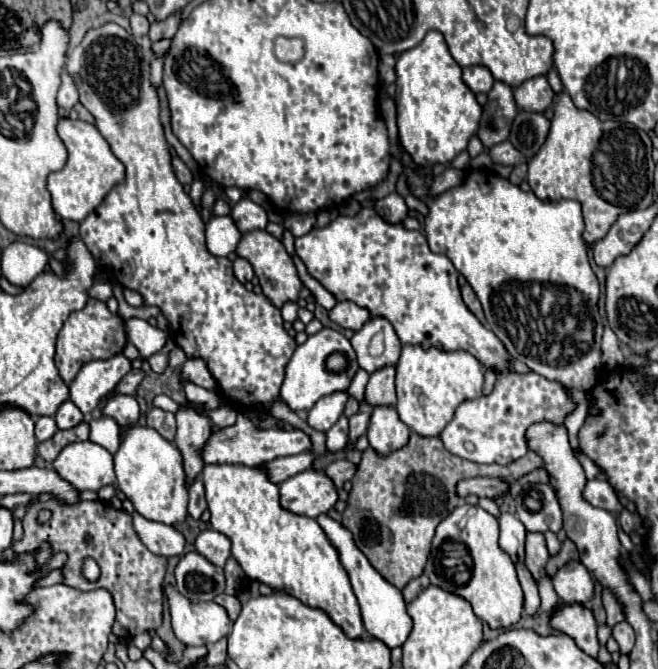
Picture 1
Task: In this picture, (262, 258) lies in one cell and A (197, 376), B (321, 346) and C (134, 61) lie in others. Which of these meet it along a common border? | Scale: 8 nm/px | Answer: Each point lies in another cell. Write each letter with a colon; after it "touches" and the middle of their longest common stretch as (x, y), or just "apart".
A: apart
B: apart
C: touches (270, 301)

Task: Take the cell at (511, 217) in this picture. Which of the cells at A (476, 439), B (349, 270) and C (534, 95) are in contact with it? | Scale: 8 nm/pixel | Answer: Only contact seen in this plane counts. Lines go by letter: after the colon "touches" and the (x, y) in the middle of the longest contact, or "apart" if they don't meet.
A: touches (547, 378)
B: touches (440, 253)
C: apart

